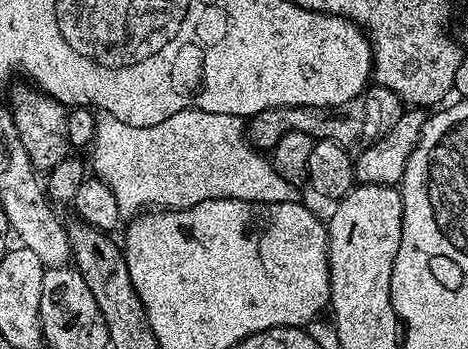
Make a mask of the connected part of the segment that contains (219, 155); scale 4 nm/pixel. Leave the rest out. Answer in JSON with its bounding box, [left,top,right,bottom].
[92,109,298,217]

